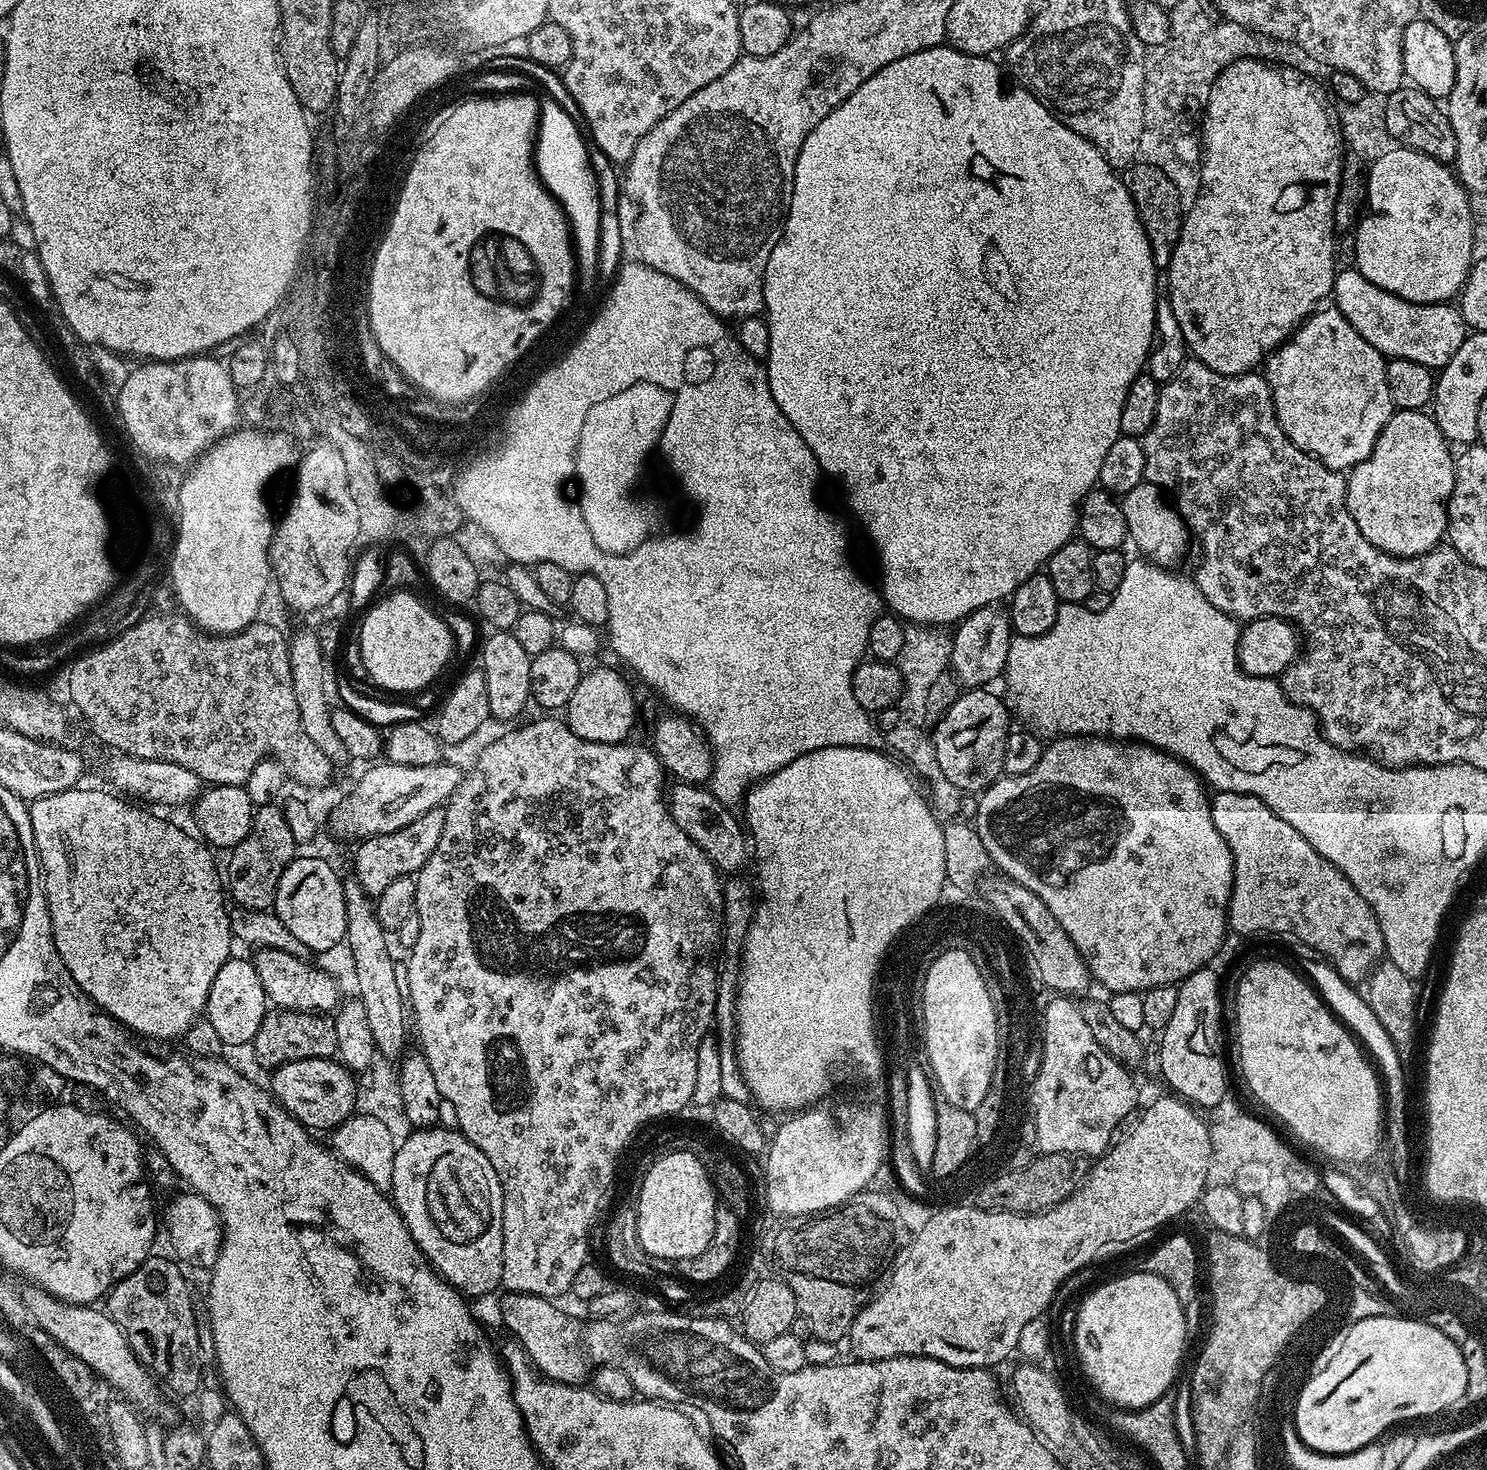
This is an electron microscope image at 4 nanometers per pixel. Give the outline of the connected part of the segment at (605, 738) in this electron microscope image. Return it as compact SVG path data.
M612 666L603 667L593 672L585 671L581 675L566 709L566 722L570 730L578 734L578 738L586 738L590 742L622 744L631 737L628 735L636 724L636 700L623 674L616 672L620 670Z

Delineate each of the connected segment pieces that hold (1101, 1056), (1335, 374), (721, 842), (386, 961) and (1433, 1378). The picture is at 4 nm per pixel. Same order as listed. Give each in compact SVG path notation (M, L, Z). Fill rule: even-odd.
M1056 994L1051 997L1052 1001L1044 1008L1042 1013L1042 1024L1048 1029L1047 1051L1045 1052L1044 1069L1040 1073L1040 1081L1037 1085L1037 1111L1040 1115L1040 1140L1043 1141L1043 1149L1048 1152L1065 1152L1069 1156L1077 1158L1099 1158L1108 1151L1117 1135L1116 1127L1127 1118L1132 1112L1132 1107L1136 1104L1136 1084L1132 1081L1133 1074L1127 1067L1120 1064L1109 1053L1098 1044L1094 1035L1090 1034L1090 1029L1086 1026L1085 1019L1080 1013L1081 1005L1075 999L1069 998L1063 994Z
M1324 306L1313 312L1312 315L1268 357L1266 361L1266 369L1267 368L1266 379L1272 391L1276 421L1282 426L1286 438L1290 438L1290 442L1294 442L1294 446L1298 446L1298 450L1302 450L1306 454L1318 458L1318 462L1322 462L1326 467L1343 473L1347 473L1354 466L1358 466L1358 462L1370 458L1370 454L1374 450L1374 442L1378 442L1378 434L1382 434L1386 422L1390 419L1394 411L1394 405L1390 398L1390 382L1386 382L1388 360L1382 353L1376 350L1374 346L1370 346L1370 343L1366 342L1365 338L1362 338L1361 334L1358 334L1358 331L1350 326L1350 322L1342 316L1335 306Z
M673 783L670 788L670 811L674 822L710 858L717 870L724 874L736 874L750 860L750 840L745 829L736 821L729 805L721 802L712 791L699 784Z
M354 876L343 879L343 897L346 899L346 934L350 957L350 972L356 975L356 992L370 1018L371 1033L374 1034L377 1053L384 1058L399 1057L405 1051L404 1035L409 1035L410 1024L406 1019L406 992L402 980L396 977L396 964L388 949L389 933L383 928L376 914L371 896ZM404 1016L405 1020L404 1021Z
M1388 1316L1388 1317L1366 1317L1353 1324L1343 1338L1339 1341L1340 1349L1329 1358L1328 1361L1321 1363L1308 1376L1306 1391L1302 1398L1298 1400L1298 1434L1304 1432L1306 1439L1312 1440L1311 1448L1316 1452L1325 1452L1331 1454L1343 1454L1348 1452L1357 1452L1360 1448L1368 1444L1379 1441L1380 1435L1388 1427L1399 1425L1396 1416L1400 1416L1404 1422L1416 1422L1421 1418L1436 1418L1441 1414L1447 1413L1451 1404L1459 1405L1464 1398L1464 1392L1467 1390L1467 1372L1466 1362L1463 1361L1463 1354L1460 1352L1459 1345L1455 1344L1446 1336L1440 1328L1427 1324L1424 1321L1413 1320L1406 1316Z

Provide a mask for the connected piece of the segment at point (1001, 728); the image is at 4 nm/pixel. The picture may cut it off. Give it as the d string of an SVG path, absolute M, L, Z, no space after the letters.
M974 688L971 690L961 691L961 696L949 706L944 712L944 717L936 724L936 733L931 733L931 745L936 748L938 756L938 764L941 767L941 774L945 781L949 780L956 788L961 788L959 791L964 794L980 794L983 793L984 789L988 788L994 781L1000 779L1004 771L1004 755L1006 754L1006 738L1010 731L1010 725L1008 725L1008 712L1010 716L1010 708L1007 703L1004 704L995 696L994 693L988 692L992 690L985 690L984 688Z

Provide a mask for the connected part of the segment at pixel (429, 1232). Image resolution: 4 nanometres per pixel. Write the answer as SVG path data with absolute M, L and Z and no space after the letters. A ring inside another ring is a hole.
M437 1126L434 1128L421 1128L413 1130L406 1142L397 1147L394 1154L394 1178L390 1189L390 1199L395 1204L396 1209L400 1212L400 1217L406 1222L414 1242L422 1250L422 1254L428 1259L429 1264L452 1284L459 1292L464 1293L465 1297L484 1296L487 1292L492 1292L495 1288L501 1287L500 1279L502 1278L502 1202L504 1201L504 1191L498 1182L498 1174L494 1174L494 1166L490 1166L490 1158L478 1150L459 1131L453 1130L448 1126Z

